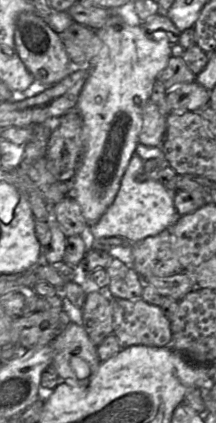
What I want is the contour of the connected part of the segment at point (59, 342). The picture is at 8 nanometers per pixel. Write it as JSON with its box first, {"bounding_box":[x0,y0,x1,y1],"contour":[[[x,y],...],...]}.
{"bounding_box":[51,323,101,384],"contour":[[[70,323],[51,343],[52,365],[59,378],[70,384],[87,384],[101,363],[97,346],[93,344],[84,327]]]}

